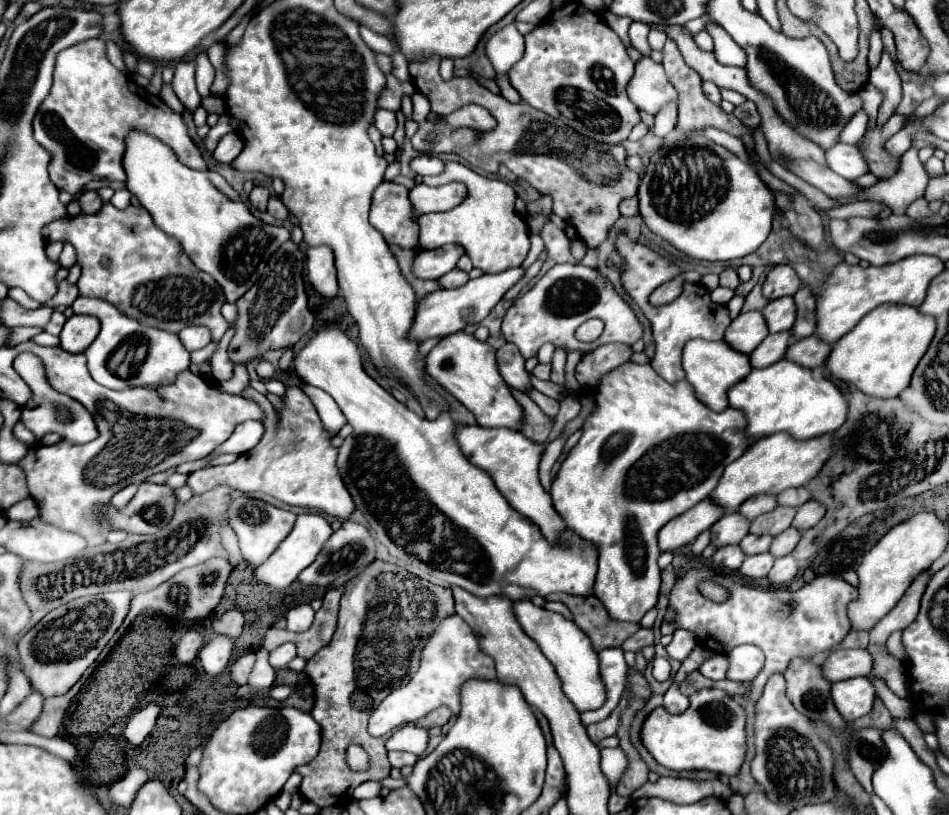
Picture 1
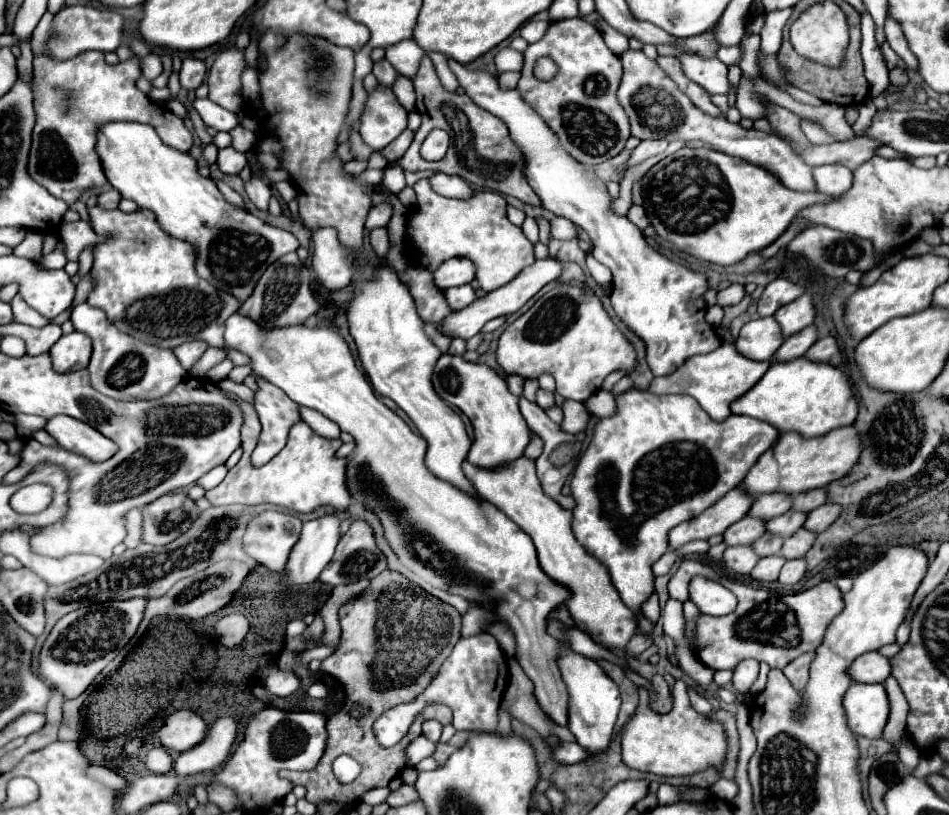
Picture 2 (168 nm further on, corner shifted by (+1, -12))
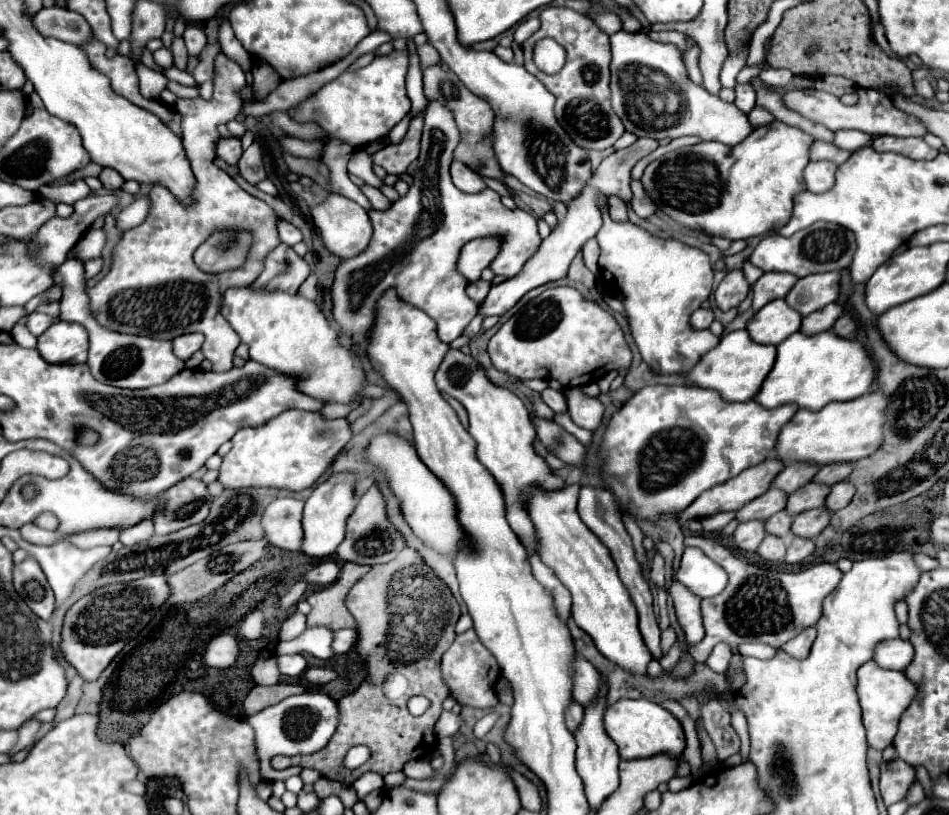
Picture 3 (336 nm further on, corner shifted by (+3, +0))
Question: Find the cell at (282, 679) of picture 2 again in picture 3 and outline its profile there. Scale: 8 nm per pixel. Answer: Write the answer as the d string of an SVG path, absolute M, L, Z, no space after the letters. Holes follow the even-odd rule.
M280 655L278 657L278 667L280 667L282 675L298 677L306 669L306 659L302 655Z

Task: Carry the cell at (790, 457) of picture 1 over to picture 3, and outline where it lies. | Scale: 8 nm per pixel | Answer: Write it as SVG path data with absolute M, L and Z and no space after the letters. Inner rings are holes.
M872 391L852 401L830 403L820 411L800 409L792 417L792 421L780 431L776 455L784 463L810 461L818 465L828 465L834 461L858 461L862 457L868 457L882 445L886 407L888 397L882 391Z

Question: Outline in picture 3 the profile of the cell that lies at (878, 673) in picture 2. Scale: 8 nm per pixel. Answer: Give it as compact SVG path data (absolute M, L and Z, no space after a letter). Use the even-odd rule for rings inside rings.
M904 639L882 641L882 645L878 645L874 653L874 661L878 661L878 665L896 671L904 671L912 659L914 659L914 647L910 645L910 641Z

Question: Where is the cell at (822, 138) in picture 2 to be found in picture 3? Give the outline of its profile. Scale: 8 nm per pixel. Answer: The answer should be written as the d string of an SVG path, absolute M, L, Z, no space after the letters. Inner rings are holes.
M771 67L760 73L760 79L772 87L790 87L793 77L792 72L787 69L773 69Z

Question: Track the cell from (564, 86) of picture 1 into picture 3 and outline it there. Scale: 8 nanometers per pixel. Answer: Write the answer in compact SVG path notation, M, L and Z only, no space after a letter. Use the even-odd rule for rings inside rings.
M546 7L540 13L540 21L542 21L542 27L522 45L524 67L530 73L534 73L546 85L546 89L556 97L556 117L558 117L562 129L566 129L566 133L570 133L570 137L576 145L582 145L584 149L598 149L598 151L612 147L616 143L616 139L624 133L624 125L610 105L610 87L608 87L610 69L608 69L608 65L610 65L612 55L610 55L608 35L604 31L600 31L600 27L590 17L580 15L566 7ZM544 37L556 39L568 53L564 69L556 75L540 73L540 69L532 61L534 45L536 45L536 41L540 41Z

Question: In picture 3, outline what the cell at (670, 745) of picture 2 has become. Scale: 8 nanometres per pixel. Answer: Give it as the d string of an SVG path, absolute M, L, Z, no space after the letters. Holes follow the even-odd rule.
M620 699L614 705L608 705L604 711L602 723L604 723L604 731L616 743L622 759L642 759L642 757L656 755L660 751L670 753L672 757L678 757L686 747L680 721L664 707L654 705L652 701L646 701L646 699L636 699L636 701Z

